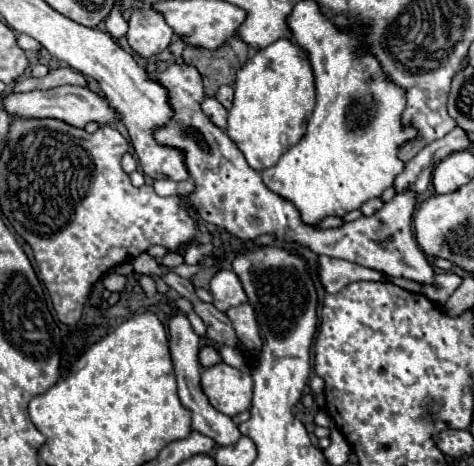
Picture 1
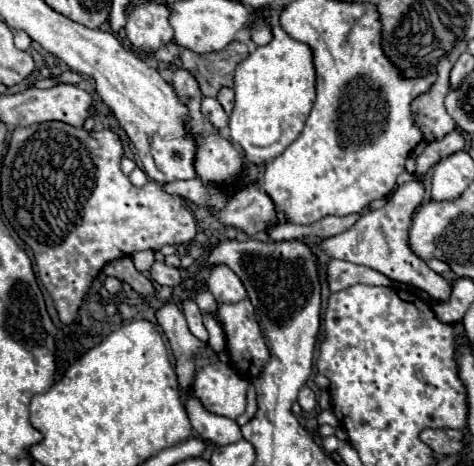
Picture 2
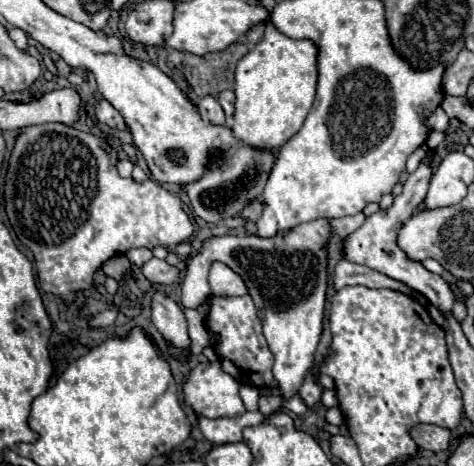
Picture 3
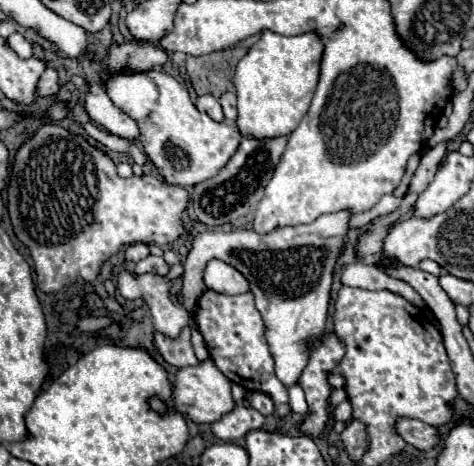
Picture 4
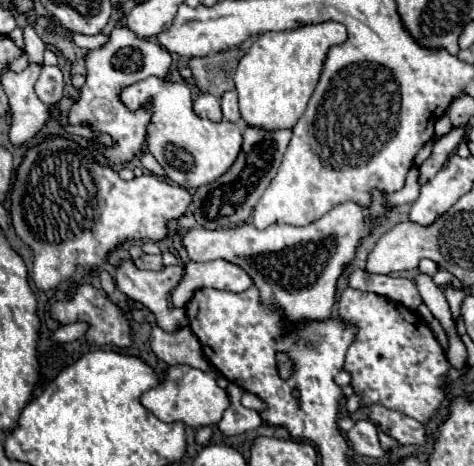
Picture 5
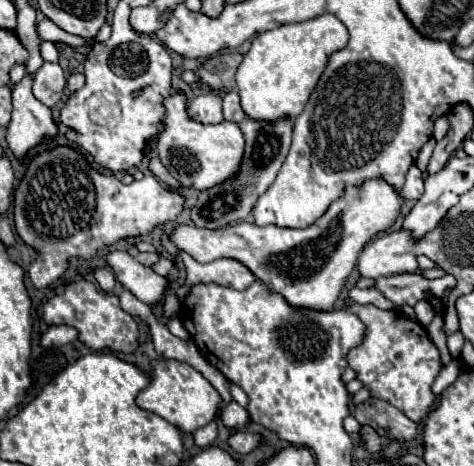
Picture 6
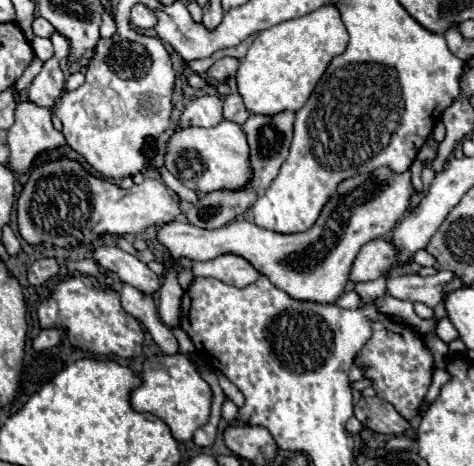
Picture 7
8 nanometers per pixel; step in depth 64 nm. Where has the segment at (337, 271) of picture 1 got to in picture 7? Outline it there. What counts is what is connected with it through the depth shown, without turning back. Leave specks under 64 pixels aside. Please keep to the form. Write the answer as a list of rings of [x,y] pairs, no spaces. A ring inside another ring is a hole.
[[[438,270],[434,276],[418,276],[418,274],[404,274],[404,276],[392,276],[388,280],[388,294],[398,300],[408,302],[422,302],[430,308],[442,302],[444,286],[452,280],[452,272]]]

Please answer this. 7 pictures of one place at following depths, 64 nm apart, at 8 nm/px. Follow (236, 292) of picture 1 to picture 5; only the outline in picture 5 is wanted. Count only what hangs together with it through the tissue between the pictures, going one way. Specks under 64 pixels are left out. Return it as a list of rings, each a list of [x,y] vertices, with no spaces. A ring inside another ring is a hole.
[[[174,230],[174,246],[178,256],[184,262],[184,278],[178,284],[178,288],[172,292],[174,306],[185,307],[196,288],[218,288],[218,290],[230,290],[230,292],[244,292],[252,286],[252,278],[236,264],[226,260],[210,260],[204,264],[198,264],[189,259],[185,248],[181,245],[181,230]]]

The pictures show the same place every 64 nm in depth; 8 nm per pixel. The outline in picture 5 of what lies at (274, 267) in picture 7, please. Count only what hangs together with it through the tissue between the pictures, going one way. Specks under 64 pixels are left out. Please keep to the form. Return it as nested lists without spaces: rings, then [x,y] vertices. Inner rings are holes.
[[[372,188],[370,204],[360,206],[354,200],[348,200],[308,226],[272,224],[266,230],[258,230],[254,224],[218,230],[190,228],[182,236],[182,246],[194,262],[222,258],[244,268],[258,286],[260,300],[264,304],[280,306],[288,320],[324,320],[332,312],[338,278],[354,260],[356,246],[372,232],[386,212],[386,192]]]

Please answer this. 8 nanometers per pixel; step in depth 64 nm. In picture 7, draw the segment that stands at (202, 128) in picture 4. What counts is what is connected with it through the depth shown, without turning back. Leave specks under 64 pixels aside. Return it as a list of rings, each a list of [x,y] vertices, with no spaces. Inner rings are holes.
[[[222,120],[212,128],[186,128],[176,132],[168,140],[166,148],[166,170],[178,178],[190,190],[208,194],[216,190],[240,190],[246,188],[252,180],[250,152],[246,134],[240,124]]]

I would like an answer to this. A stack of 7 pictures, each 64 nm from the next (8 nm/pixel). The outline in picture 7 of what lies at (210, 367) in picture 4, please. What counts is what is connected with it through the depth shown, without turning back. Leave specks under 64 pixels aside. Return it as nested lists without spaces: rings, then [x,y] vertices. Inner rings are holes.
[[[182,328],[172,330],[178,338],[180,352],[176,356],[150,356],[142,364],[142,384],[130,392],[130,404],[136,412],[150,412],[158,416],[164,424],[168,424],[172,436],[178,442],[190,442],[196,428],[204,426],[210,416],[210,386],[200,378],[192,362],[188,360],[188,352],[194,350],[192,340]]]

